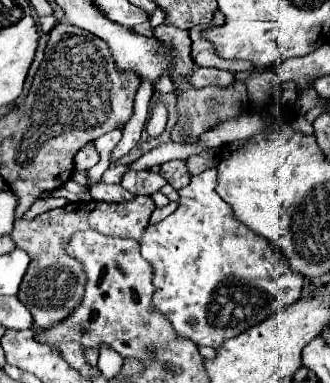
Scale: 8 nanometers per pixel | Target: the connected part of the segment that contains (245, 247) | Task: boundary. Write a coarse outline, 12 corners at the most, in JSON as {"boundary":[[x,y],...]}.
{"boundary":[[216,167],[146,227],[152,309],[218,349],[304,277],[232,219]]}

